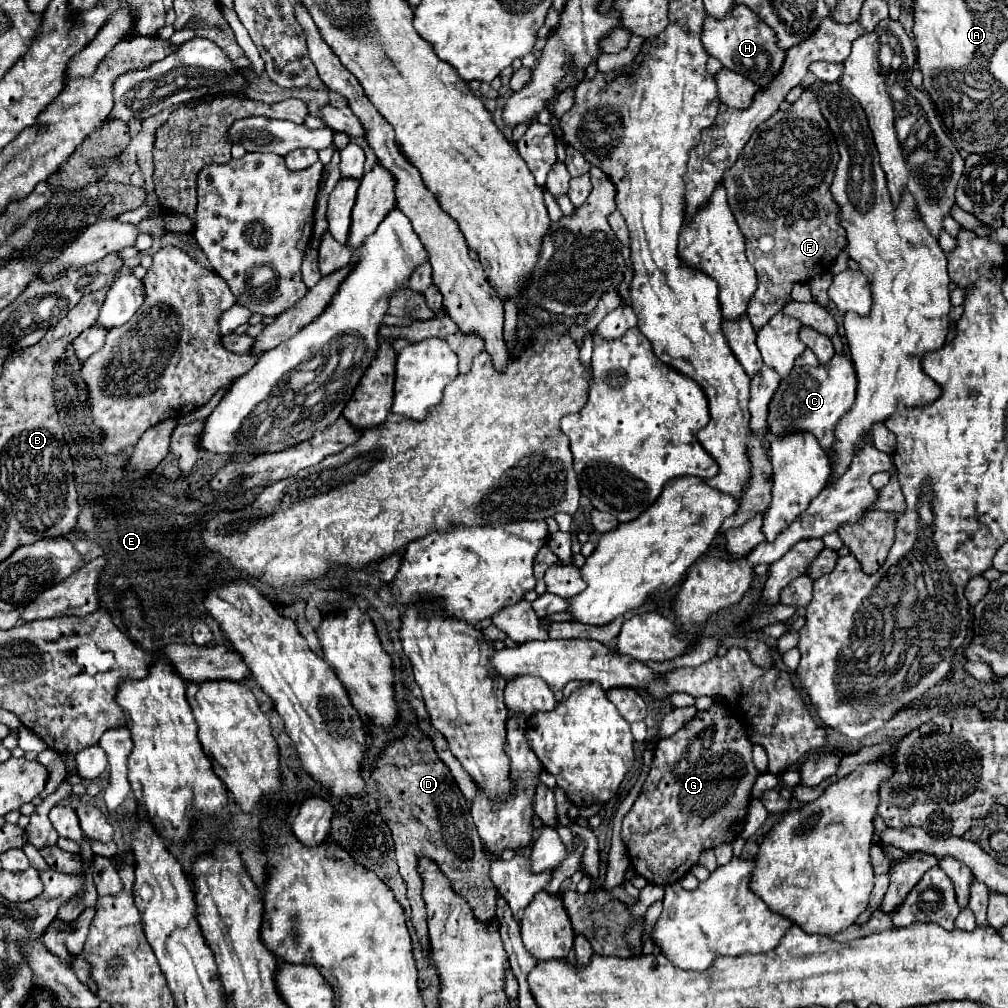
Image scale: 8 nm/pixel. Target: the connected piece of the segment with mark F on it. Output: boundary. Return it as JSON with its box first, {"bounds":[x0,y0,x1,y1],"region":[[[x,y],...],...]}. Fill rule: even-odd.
{"bounds":[724,87,846,329],"region":[[[806,87],[788,111],[778,111],[752,133],[740,161],[736,161],[724,177],[728,205],[738,221],[740,233],[744,235],[746,257],[758,275],[758,291],[748,305],[748,317],[756,329],[764,327],[768,319],[782,309],[782,305],[790,299],[790,289],[796,281],[806,283],[814,275],[830,271],[834,259],[846,247],[846,231],[840,225],[840,205],[832,199],[830,191],[838,159],[838,147],[828,121],[820,111],[818,93],[812,87]],[[760,237],[772,237],[772,241],[776,241],[774,247],[770,251],[762,251],[758,245]]]}

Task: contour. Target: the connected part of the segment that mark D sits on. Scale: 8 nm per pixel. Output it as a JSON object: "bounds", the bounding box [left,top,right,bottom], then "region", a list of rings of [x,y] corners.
{"bounds":[374,729,496,957],"region":[[[414,729],[404,739],[388,743],[376,763],[374,779],[380,791],[380,811],[388,823],[396,847],[396,861],[400,875],[408,887],[408,901],[412,907],[412,925],[422,945],[422,953],[430,957],[426,903],[422,899],[422,875],[418,873],[418,859],[432,859],[450,881],[456,895],[468,901],[478,923],[492,923],[496,917],[496,889],[488,879],[490,857],[476,833],[470,815],[470,803],[460,793],[448,767],[438,759],[434,743],[428,735]]]}

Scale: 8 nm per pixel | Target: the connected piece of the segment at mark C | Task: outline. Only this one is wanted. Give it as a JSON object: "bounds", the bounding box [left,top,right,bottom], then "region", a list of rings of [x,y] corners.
{"bounds":[770,353,856,449],"region":[[[834,353],[832,361],[818,365],[818,367],[796,367],[788,379],[780,383],[776,389],[772,403],[770,403],[770,433],[784,435],[784,433],[798,433],[810,431],[822,449],[830,449],[834,443],[834,429],[836,423],[844,417],[846,411],[852,409],[856,401],[856,371],[852,367],[850,357],[842,353]]]}

